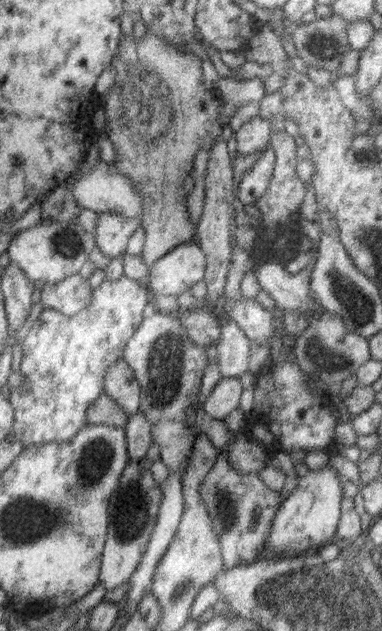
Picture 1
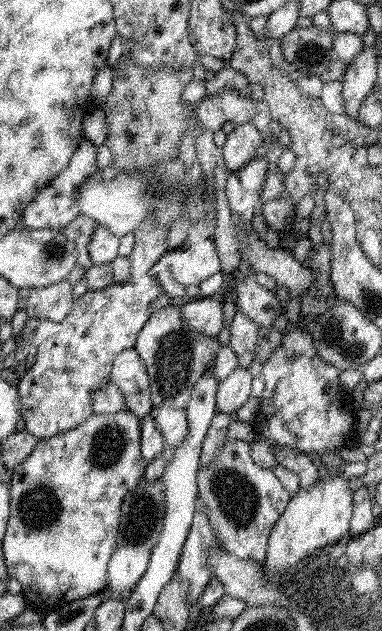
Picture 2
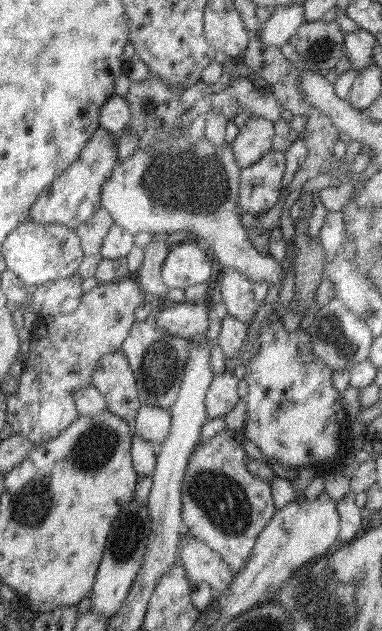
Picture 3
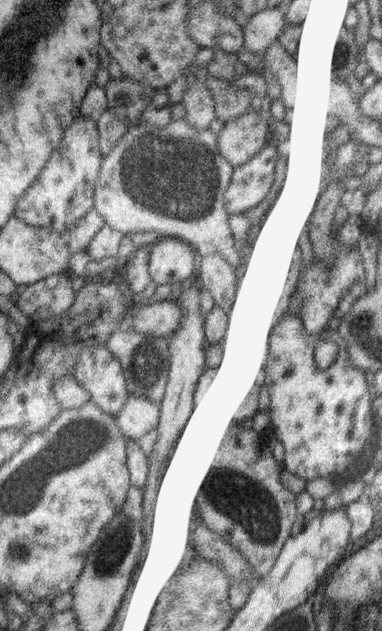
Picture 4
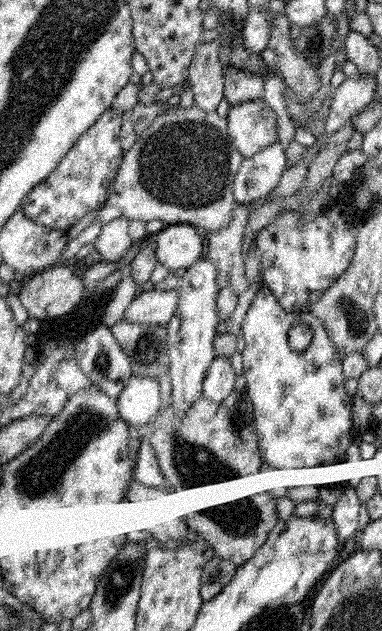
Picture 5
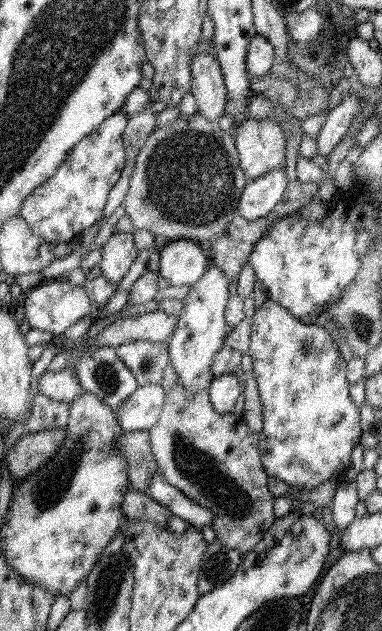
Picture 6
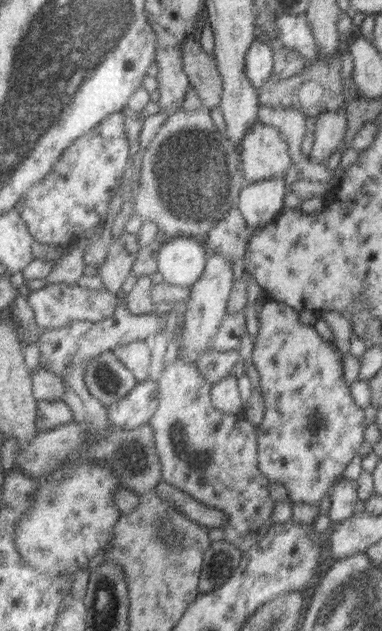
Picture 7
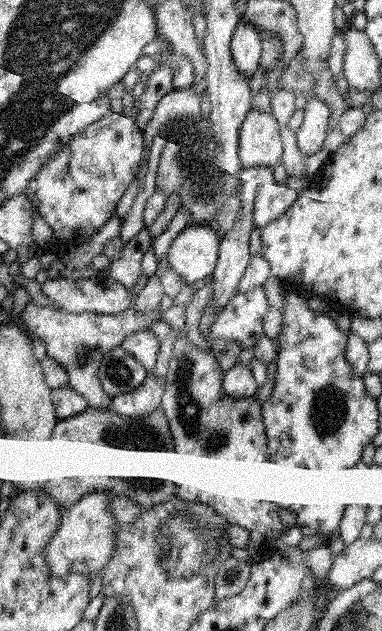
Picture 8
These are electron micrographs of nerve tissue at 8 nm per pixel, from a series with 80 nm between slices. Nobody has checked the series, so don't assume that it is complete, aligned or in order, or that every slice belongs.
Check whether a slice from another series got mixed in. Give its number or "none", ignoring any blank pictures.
none

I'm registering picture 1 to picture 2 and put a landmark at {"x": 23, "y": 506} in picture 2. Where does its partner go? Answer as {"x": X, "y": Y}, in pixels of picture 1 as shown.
{"x": 11, "y": 512}

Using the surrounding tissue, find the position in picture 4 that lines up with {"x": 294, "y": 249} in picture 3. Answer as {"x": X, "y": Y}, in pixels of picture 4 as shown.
{"x": 311, "y": 253}

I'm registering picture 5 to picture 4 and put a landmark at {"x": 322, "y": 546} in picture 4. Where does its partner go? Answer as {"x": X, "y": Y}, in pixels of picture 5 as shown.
{"x": 309, "y": 548}

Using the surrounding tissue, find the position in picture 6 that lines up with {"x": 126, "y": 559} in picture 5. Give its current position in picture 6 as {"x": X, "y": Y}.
{"x": 122, "y": 547}

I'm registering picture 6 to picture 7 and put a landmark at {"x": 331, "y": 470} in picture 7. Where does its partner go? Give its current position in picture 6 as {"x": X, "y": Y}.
{"x": 331, "y": 470}

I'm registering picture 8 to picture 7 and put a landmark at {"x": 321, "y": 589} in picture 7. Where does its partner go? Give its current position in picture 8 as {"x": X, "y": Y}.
{"x": 332, "y": 612}

